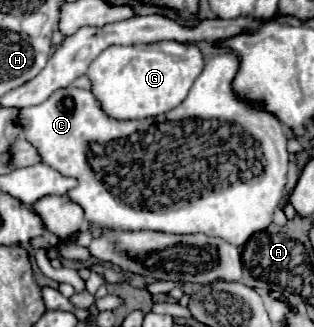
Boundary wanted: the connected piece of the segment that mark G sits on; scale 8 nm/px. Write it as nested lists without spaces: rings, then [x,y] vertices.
[[[154,42],[106,48],[88,68],[92,92],[112,118],[148,118],[176,108],[204,68],[200,50],[192,44]]]

